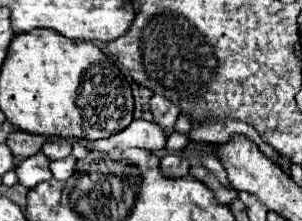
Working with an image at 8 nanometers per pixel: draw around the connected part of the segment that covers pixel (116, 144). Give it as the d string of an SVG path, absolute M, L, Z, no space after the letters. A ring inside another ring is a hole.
M132 120L128 128L122 132L102 138L102 140L84 140L84 138L72 138L72 144L84 144L88 150L100 150L100 152L110 152L110 150L126 150L126 148L144 148L144 150L162 150L166 142L164 130L148 120Z

